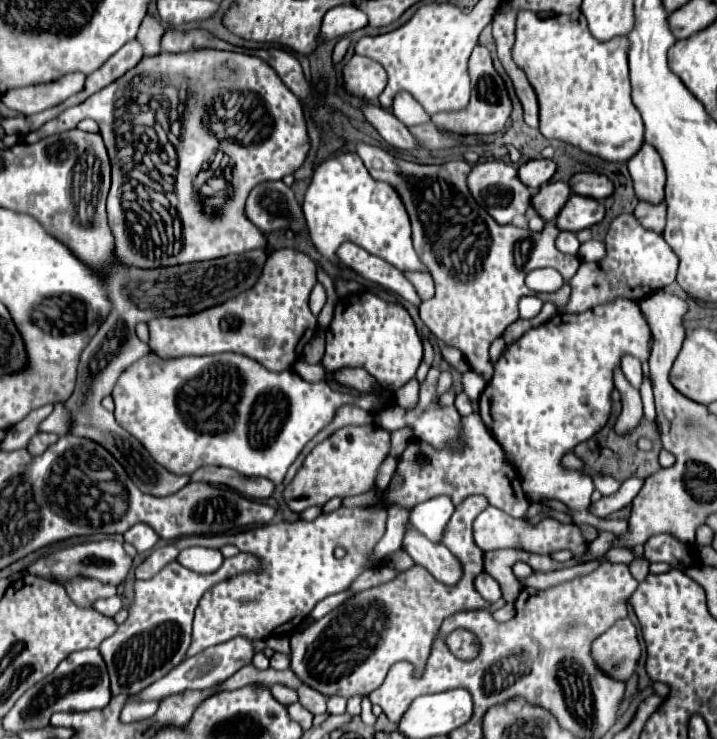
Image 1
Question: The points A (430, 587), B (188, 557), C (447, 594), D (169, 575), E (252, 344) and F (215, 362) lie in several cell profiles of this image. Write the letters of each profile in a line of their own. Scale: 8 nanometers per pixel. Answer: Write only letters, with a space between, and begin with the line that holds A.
A C
B
D
E
F

